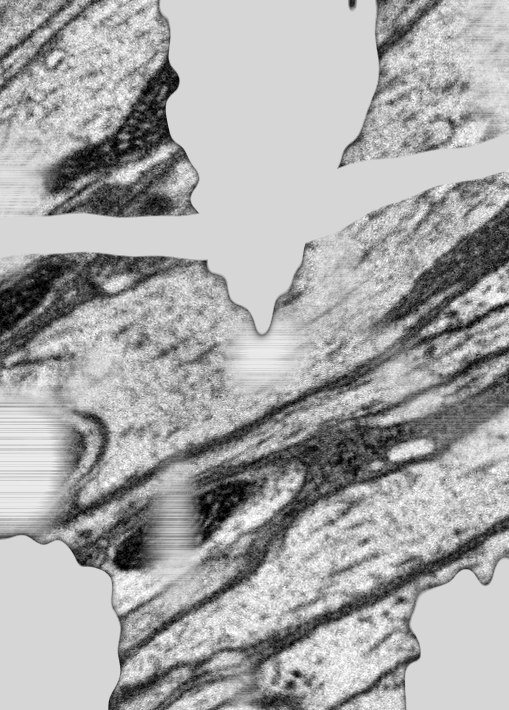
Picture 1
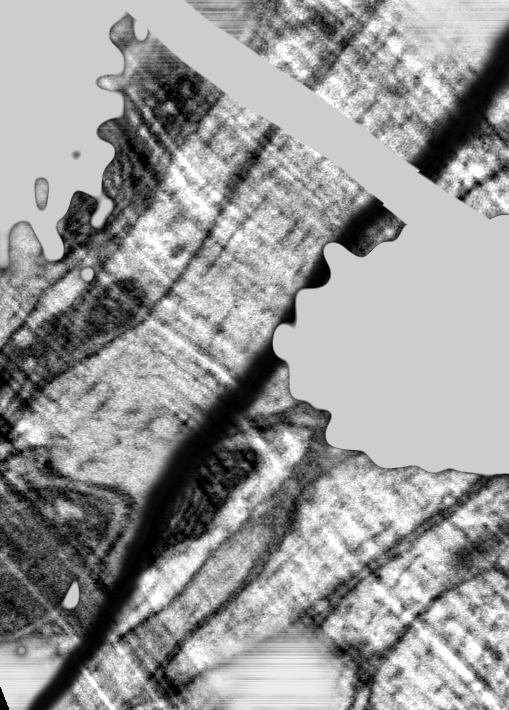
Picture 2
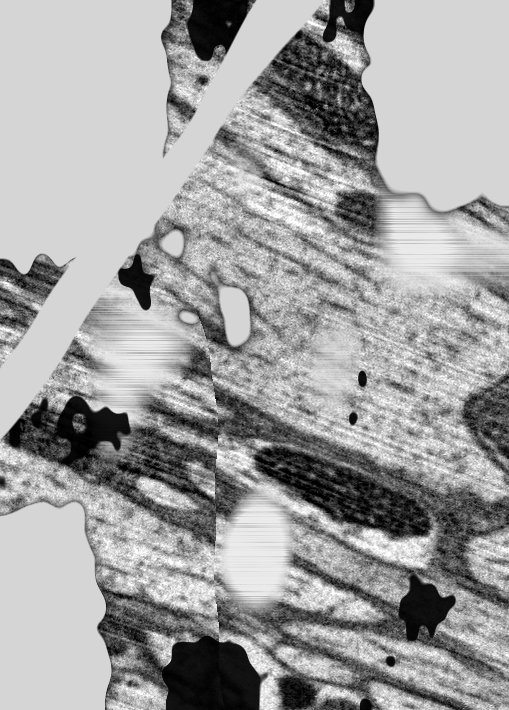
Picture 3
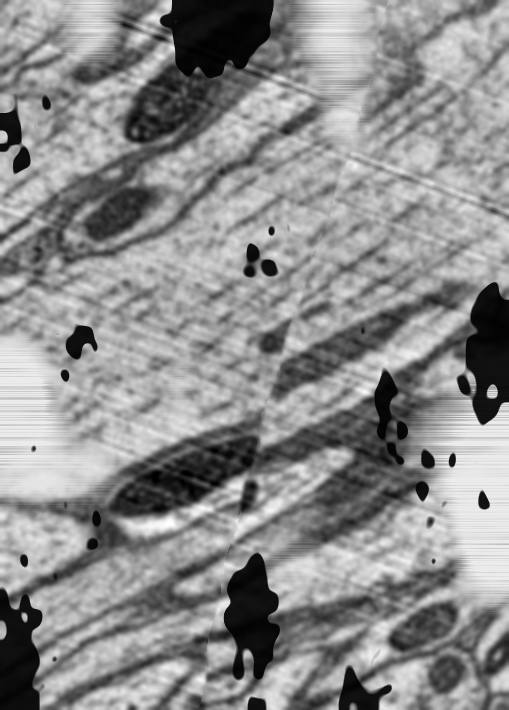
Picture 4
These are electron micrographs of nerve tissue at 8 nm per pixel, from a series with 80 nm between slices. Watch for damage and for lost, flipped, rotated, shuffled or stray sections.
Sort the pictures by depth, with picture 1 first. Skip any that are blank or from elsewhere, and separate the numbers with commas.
1, 2, 3, 4

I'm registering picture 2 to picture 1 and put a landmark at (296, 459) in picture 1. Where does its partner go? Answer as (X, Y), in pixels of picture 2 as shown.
(279, 431)

